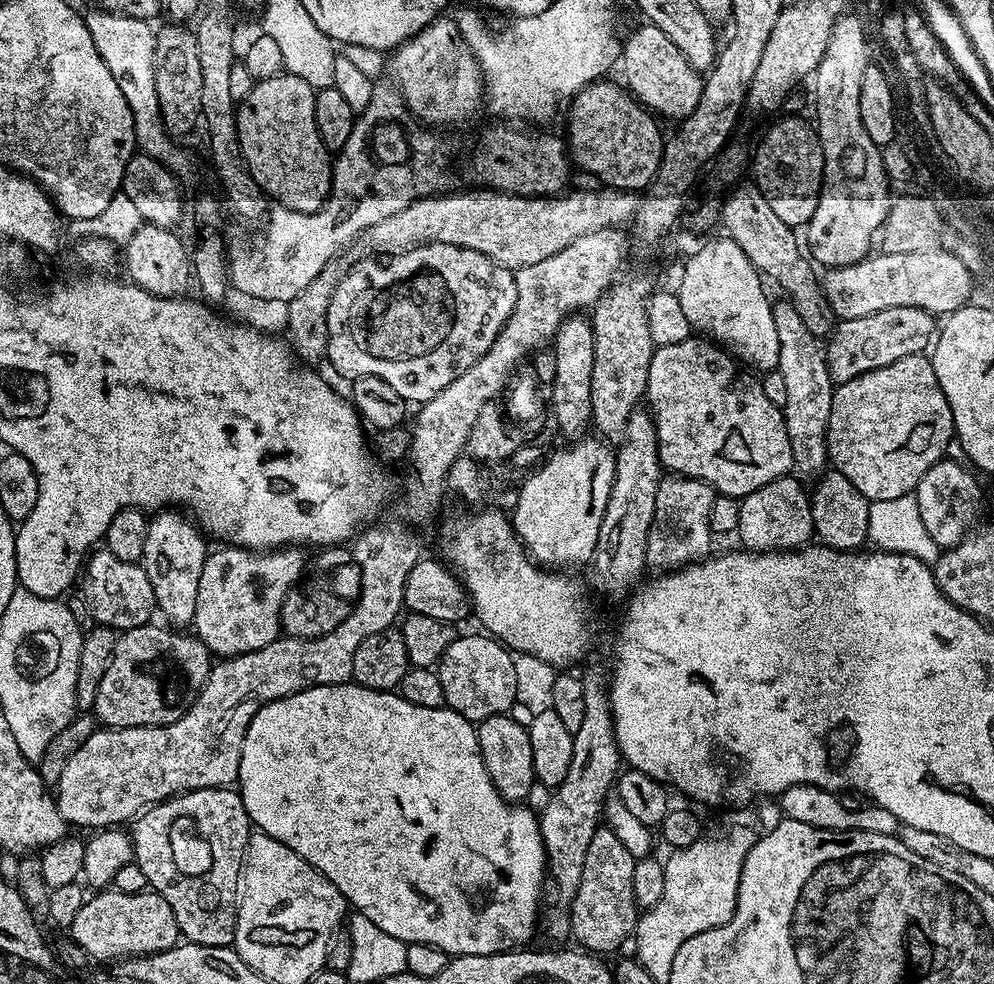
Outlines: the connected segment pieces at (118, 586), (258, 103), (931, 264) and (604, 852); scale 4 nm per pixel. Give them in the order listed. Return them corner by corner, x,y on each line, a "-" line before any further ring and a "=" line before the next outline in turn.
102,548
87,559
83,580
82,596
97,625
114,628
121,632
137,628
153,619
156,612
156,599
150,580
140,564
123,562
122,559
114,557
114,554
=
281,74
255,81
236,109
236,129
250,174
277,205
292,212
316,212
332,189
333,161
314,122
316,94
302,78
=
934,246
930,250
915,250
913,253
880,252
879,254
869,254
863,260
853,264
827,269
819,277
819,282
820,289
826,294
826,302
832,307
833,317
840,320
853,320
854,318
862,318
866,314
874,314
878,310
890,310
894,306
918,306
933,314
957,312
958,309
965,307
971,301
968,299
972,296
974,277
965,267
965,263
952,251
=
601,826
590,840
589,849
586,850
585,865
582,866
582,877
579,879
578,890
569,904
569,935
571,939
580,942
585,951
592,954
605,954
618,949
627,939
635,933
636,922
640,912
636,906
633,894
634,866
636,860
630,850
619,841
612,828

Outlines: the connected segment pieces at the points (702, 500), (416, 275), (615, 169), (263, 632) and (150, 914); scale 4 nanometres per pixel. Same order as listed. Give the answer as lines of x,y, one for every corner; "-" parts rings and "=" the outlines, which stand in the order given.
668,474
658,486
658,498
654,498
654,522
646,538
645,565
649,569
675,570
685,564
697,563
709,555
714,533
710,530
710,506
717,495
715,488
706,482
689,476
=
419,244
417,248
407,248
405,252
384,254
379,258
365,258
357,260
345,272
344,277
338,282
334,294
330,298
330,306
326,310
324,325
328,331
327,359
356,360
359,375
373,376
393,382
400,380
440,380
441,385
449,384
458,374
470,370
478,358
486,352
494,342
494,338
502,330
502,326
510,318
516,301
516,278
513,269
494,262
494,258
486,258
486,254
478,254
478,250
466,250
462,246
449,244
=
601,78
571,97
566,144
571,159
575,163
577,160
590,175
597,176
601,185
644,190
651,185
656,167
660,164
660,154
664,150
664,140
656,129
658,120
619,83
611,84
610,81
=
220,546
209,555
202,566
202,578
198,582
198,610
194,621
194,634
201,640
209,653
216,658
241,656
262,646
270,646
282,632
280,611
288,593
297,587
296,579
304,568
304,556
299,547
285,546
267,552
254,552
239,546
=
100,890
85,899
82,910
78,910
78,915
74,917
70,937
88,951
93,961
119,962
129,956
142,956
173,948
181,939
181,934
174,910
170,910
170,902
166,902
166,898
162,898
159,892
145,890
126,894
115,890

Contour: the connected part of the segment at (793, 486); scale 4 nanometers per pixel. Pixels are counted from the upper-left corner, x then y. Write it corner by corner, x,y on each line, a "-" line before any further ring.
792,474
766,482
766,486
740,500
735,535
740,536
745,549
754,552
786,552
805,547
814,536
809,489

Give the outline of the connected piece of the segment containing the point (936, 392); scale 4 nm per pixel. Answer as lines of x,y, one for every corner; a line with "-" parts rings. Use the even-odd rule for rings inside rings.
927,355
898,358
898,362
890,366
870,370
850,382
835,385
826,434
828,458
831,467
846,474
869,502
915,493
922,474
941,460
947,443
953,438
950,402
946,402
946,394
942,394
942,386
938,386
938,374
934,374
934,366

